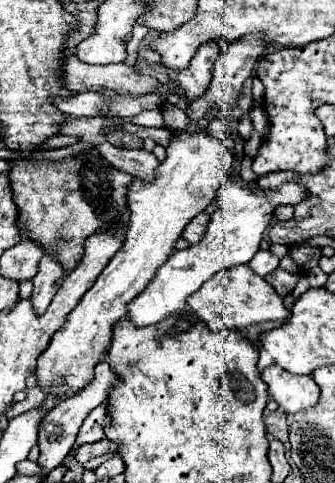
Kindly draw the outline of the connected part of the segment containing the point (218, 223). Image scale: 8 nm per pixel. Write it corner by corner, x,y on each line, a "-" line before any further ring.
228,178
216,192
215,202
218,208
211,215
204,238
198,244
172,252
172,256
156,270
154,278
146,284
146,288
128,302
126,318
134,326
152,326
186,310
186,298
196,292
208,278
212,278
220,270
248,264
254,258
254,254
260,250
260,238
270,224
270,214
278,204
294,206
304,200
304,196
304,188
294,182
280,186
276,192
260,194
248,188
240,188
232,178

